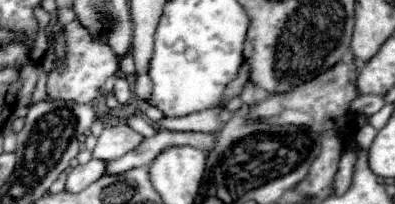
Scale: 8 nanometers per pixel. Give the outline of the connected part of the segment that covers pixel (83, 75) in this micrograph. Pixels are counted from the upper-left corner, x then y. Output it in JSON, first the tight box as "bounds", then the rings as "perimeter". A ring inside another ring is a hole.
{"bounds":[47,19,119,105],"perimeter":[[[77,19],[71,21],[65,27],[65,39],[67,39],[67,71],[59,73],[57,69],[51,71],[47,81],[47,93],[51,99],[63,99],[63,101],[75,101],[79,105],[91,103],[99,89],[117,73],[119,69],[119,57],[113,53],[109,43],[105,39],[93,37],[87,27],[83,27]]]}

